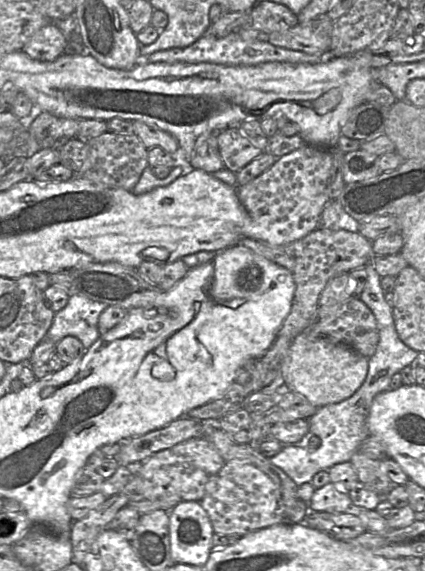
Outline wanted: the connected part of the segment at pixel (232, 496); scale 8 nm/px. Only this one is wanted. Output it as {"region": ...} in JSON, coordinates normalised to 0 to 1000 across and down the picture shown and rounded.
{"region":[[[579,807],[529,809],[515,827],[487,844],[471,883],[487,897],[508,935],[574,939],[666,912],[666,874],[656,855],[621,827]]]}

